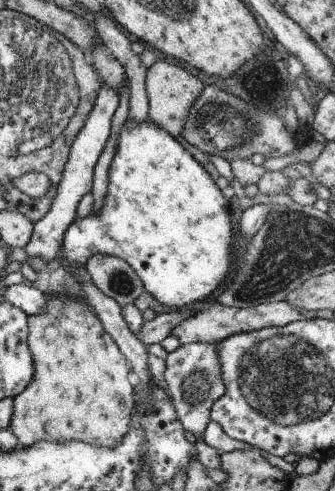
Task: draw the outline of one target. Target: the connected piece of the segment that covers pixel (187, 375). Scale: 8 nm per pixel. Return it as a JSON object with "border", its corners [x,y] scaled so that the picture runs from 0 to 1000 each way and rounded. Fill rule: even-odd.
{"border":[[[558,699],[496,725],[487,756],[490,790],[510,815],[525,853],[585,892],[606,886],[624,857],[633,823],[666,807],[666,784],[654,766],[654,727],[645,699]]]}

